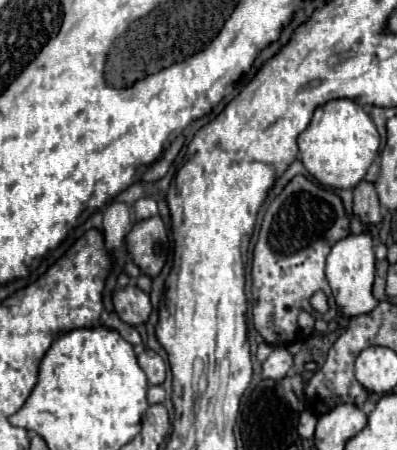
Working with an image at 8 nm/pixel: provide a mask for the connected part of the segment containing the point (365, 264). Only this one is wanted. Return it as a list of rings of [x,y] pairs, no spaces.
[[[363,230],[361,234],[349,234],[347,238],[335,242],[335,246],[331,248],[331,254],[327,256],[327,280],[333,290],[335,302],[345,316],[367,314],[377,306],[377,300],[371,294],[373,272],[375,272],[373,266],[375,266],[373,240],[367,230]]]

